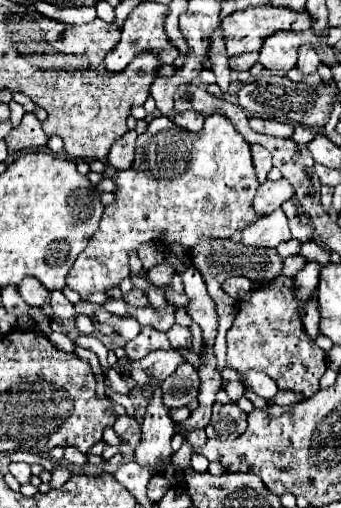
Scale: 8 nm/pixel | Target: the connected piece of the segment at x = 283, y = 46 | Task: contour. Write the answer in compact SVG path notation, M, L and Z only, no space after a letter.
M309 29L305 33L273 33L273 37L265 37L261 51L259 51L259 63L273 71L289 71L297 63L297 49L303 43L315 43L317 35Z

